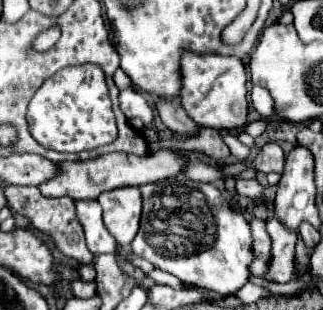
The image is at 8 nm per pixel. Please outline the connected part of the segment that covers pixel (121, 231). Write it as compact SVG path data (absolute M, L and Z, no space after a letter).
M137 187L105 191L97 199L103 207L103 223L119 245L129 245L139 229L141 193Z

